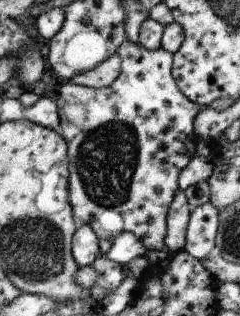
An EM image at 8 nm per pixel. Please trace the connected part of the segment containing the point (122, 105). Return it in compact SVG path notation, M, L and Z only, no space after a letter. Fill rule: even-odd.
M128 38L118 47L117 53L122 57L123 65L121 75L112 86L97 89L77 85L72 80L67 80L58 94L57 105L59 106L59 115L61 118L60 131L62 136L65 136L65 139L69 142L69 167L71 172L69 186L70 202L73 205L76 218L84 222L84 224L90 225L98 235L99 240L108 240L113 244L122 233L132 233L143 242L149 251L169 250L166 240L166 235L169 232L169 210L174 199L177 198L178 191L181 190L181 172L197 157L196 148L198 148L198 142L201 141L195 130L197 116L201 114L200 105L190 100L190 97L186 96L179 87L177 79L173 75L175 57L173 52L170 52L163 46L156 50L150 50L142 43L135 43L132 39Z

